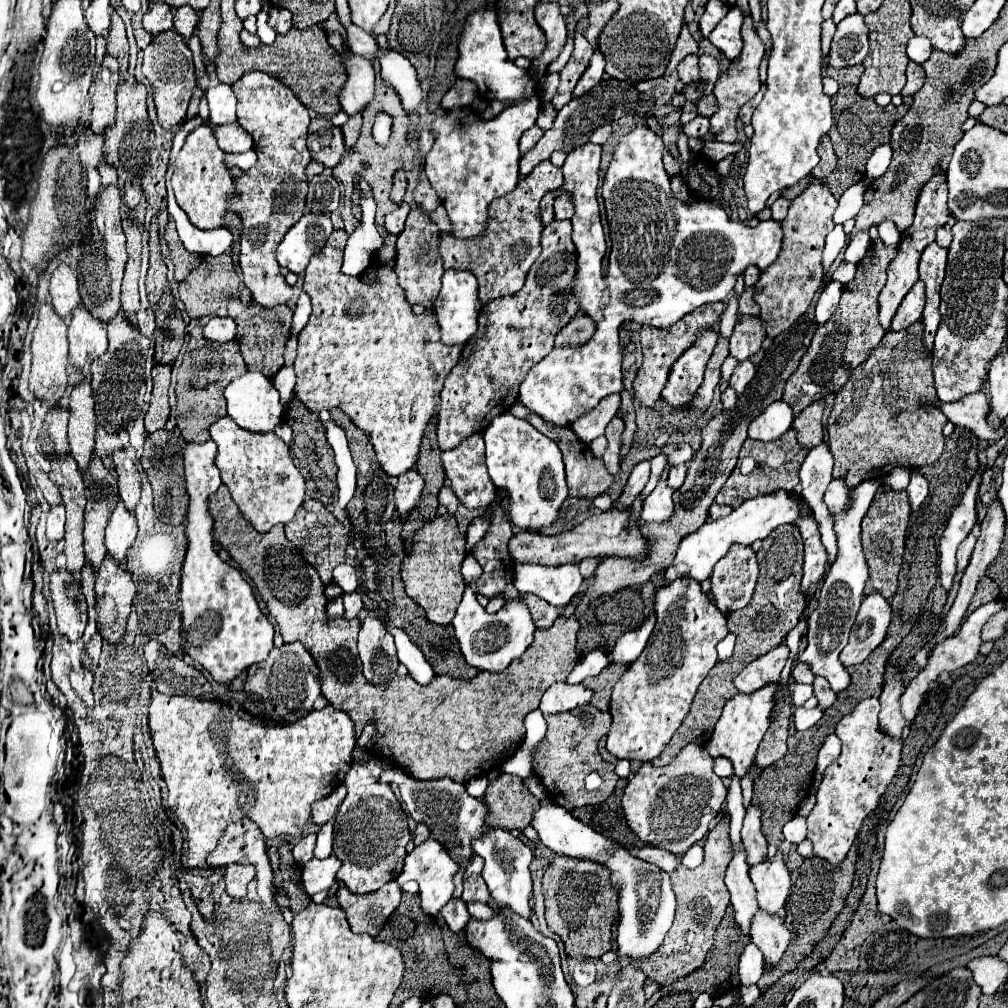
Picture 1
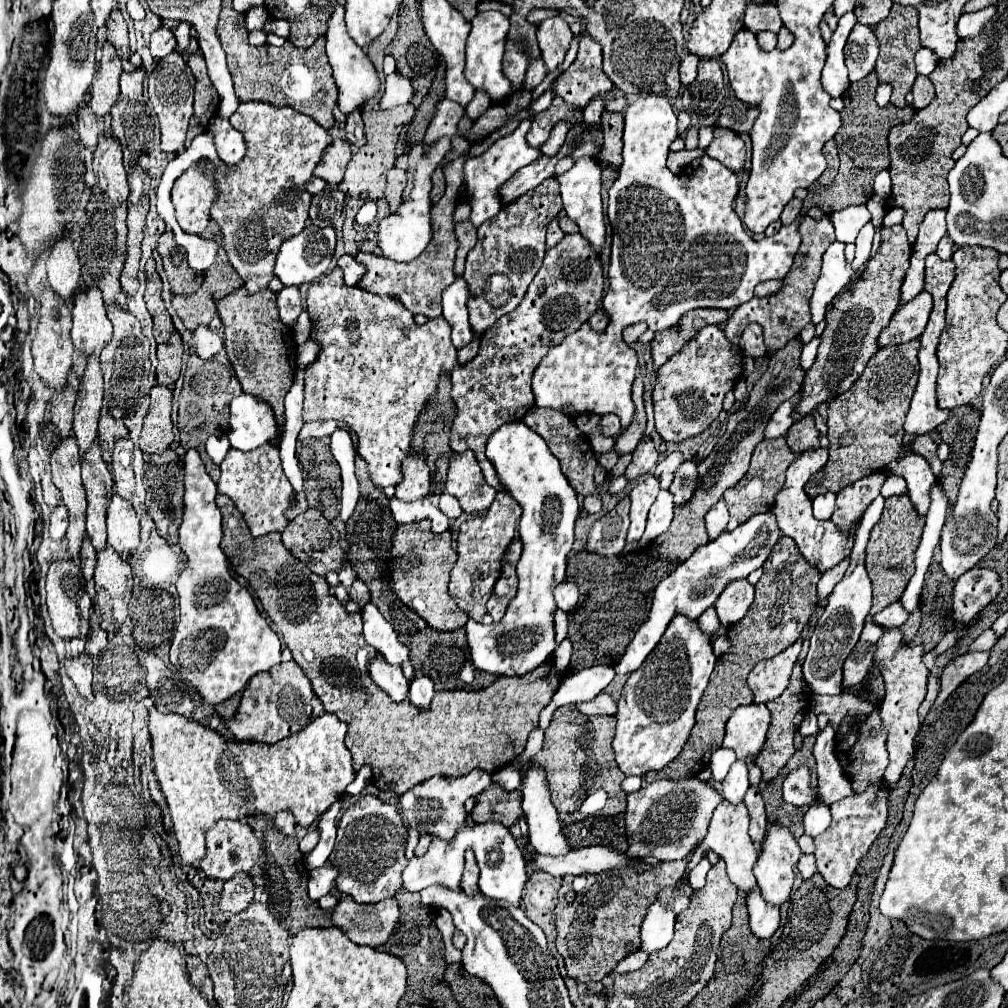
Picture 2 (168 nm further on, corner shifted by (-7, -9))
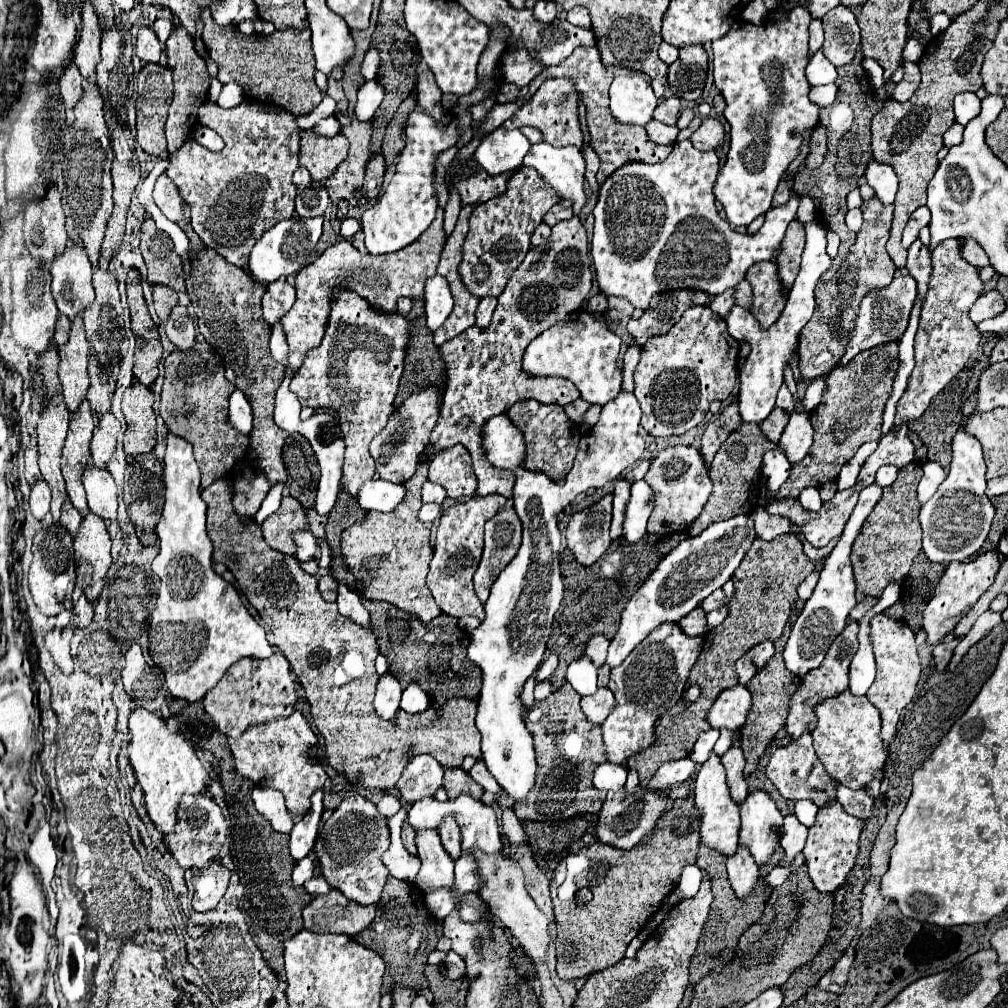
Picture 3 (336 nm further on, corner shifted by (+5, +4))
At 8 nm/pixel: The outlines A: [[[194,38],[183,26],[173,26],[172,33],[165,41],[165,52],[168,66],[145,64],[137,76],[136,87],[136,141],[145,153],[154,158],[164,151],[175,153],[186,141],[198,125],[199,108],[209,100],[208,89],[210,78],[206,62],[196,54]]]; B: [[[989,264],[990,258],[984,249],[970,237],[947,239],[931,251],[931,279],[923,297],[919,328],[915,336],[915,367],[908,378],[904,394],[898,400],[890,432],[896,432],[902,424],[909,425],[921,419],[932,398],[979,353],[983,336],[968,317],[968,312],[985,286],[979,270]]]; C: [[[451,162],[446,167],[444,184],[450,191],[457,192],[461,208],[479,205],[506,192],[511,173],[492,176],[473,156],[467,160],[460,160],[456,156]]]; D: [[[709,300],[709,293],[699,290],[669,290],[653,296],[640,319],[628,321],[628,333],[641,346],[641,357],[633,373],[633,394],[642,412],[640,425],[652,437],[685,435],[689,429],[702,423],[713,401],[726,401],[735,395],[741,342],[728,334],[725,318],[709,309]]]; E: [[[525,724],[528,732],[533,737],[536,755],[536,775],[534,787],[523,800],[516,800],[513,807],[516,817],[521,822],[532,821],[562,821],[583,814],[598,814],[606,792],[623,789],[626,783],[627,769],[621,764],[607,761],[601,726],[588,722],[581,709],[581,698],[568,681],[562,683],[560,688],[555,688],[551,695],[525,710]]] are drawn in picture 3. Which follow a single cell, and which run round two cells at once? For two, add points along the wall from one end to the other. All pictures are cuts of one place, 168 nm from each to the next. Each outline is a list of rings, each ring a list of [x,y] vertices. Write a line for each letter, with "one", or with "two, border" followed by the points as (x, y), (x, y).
A: two, border (166, 67), (171, 70), (172, 77), (172, 97), (167, 108), (164, 124), (167, 150)
B: two, border (960, 239), (959, 255), (978, 270)
C: one
D: two, border (707, 303), (690, 306), (666, 332), (655, 334), (641, 346)
E: two, border (606, 761), (602, 762), (593, 771), (591, 778), (591, 782), (599, 790), (605, 792)

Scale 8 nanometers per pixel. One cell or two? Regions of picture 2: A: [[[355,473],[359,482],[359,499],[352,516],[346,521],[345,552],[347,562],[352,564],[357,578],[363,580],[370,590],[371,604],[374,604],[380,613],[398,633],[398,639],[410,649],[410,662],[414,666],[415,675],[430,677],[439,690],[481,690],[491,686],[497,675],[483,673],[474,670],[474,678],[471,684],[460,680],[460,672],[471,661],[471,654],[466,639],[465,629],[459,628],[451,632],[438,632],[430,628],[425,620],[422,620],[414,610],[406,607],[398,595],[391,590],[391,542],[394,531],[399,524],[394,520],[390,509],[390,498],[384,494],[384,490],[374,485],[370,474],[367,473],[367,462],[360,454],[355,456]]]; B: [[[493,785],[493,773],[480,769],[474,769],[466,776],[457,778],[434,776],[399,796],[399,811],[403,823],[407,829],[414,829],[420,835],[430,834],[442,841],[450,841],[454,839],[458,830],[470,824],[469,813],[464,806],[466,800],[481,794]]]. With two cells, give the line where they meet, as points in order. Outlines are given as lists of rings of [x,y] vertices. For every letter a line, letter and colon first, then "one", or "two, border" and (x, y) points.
A: one
B: one

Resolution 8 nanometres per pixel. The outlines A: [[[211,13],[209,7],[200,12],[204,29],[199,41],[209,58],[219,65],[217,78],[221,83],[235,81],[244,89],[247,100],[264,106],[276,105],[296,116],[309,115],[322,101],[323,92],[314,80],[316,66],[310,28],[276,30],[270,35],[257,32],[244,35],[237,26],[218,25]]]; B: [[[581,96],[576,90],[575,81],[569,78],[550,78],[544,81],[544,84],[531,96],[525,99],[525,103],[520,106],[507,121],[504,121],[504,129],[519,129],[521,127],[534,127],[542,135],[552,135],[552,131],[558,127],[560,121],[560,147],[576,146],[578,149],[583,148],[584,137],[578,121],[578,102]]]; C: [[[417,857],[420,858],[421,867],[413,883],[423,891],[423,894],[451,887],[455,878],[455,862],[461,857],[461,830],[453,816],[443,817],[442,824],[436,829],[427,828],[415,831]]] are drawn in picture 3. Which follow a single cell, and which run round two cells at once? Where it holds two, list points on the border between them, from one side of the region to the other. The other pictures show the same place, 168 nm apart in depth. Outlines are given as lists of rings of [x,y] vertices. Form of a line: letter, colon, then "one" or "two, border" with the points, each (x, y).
A: one
B: one
C: two, border (437, 827), (441, 845), (454, 862)

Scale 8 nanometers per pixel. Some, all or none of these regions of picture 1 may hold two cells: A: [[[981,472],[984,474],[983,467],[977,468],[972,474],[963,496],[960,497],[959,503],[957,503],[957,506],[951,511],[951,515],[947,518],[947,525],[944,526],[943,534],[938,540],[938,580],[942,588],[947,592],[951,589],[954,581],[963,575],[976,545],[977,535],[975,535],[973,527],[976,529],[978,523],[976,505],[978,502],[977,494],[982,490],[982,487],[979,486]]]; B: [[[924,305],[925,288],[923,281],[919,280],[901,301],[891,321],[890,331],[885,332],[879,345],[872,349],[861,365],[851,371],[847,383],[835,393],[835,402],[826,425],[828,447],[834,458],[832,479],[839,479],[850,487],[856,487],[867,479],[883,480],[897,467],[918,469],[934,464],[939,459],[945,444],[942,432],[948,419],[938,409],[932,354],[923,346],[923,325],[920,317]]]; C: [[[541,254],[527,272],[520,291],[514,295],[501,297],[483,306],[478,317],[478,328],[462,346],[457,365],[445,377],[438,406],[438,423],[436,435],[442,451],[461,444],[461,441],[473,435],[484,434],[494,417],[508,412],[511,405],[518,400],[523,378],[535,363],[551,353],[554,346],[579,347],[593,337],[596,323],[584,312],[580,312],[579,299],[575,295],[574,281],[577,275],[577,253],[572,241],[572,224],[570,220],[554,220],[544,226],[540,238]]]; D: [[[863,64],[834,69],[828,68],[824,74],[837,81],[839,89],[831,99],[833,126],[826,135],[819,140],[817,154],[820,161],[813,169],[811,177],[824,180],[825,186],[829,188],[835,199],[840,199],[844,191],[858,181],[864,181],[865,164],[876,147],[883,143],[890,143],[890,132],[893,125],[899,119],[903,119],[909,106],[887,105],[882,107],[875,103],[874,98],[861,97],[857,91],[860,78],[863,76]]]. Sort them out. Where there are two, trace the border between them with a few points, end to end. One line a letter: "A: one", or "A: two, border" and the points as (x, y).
A: two, border (973, 533), (970, 533), (957, 547), (953, 577), (955, 580)
B: two, border (919, 321), (912, 322), (901, 330), (890, 330)
C: two, border (579, 312), (555, 336), (554, 345)
D: two, border (826, 135), (830, 138), (831, 146), (836, 154), (836, 163), (833, 170), (823, 179)

